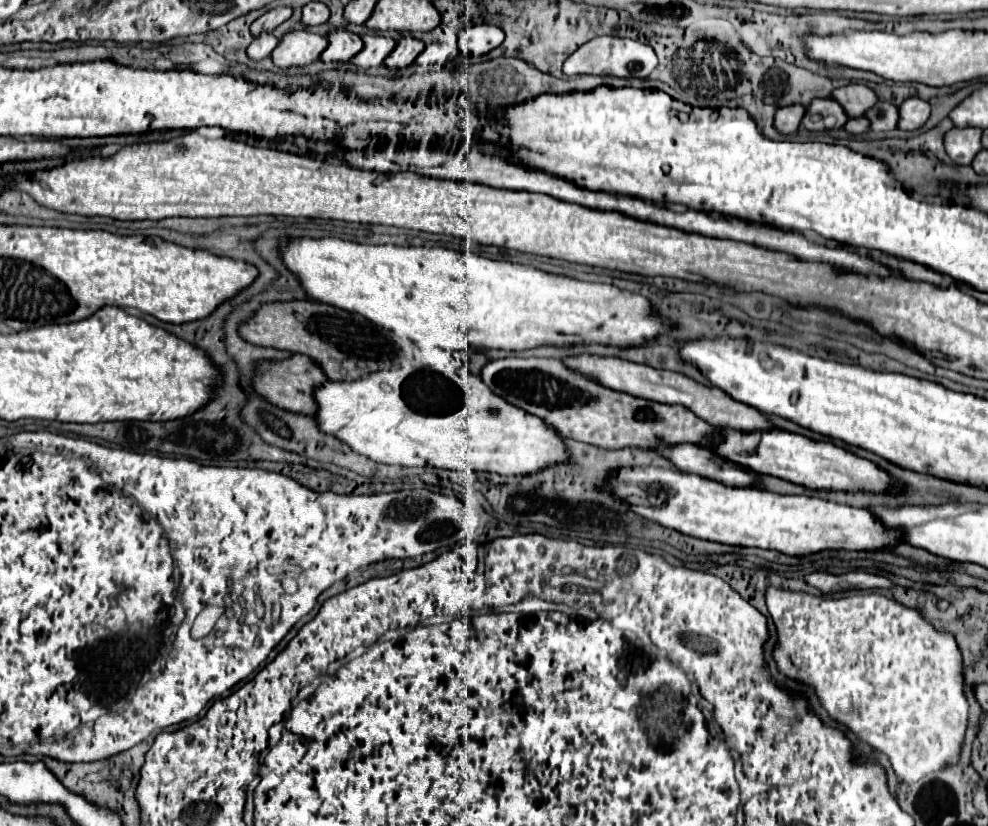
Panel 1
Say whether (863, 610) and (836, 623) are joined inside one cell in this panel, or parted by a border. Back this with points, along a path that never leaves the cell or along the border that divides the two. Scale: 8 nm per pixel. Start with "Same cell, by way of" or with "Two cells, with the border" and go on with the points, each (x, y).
Same cell, by way of (850, 622)

